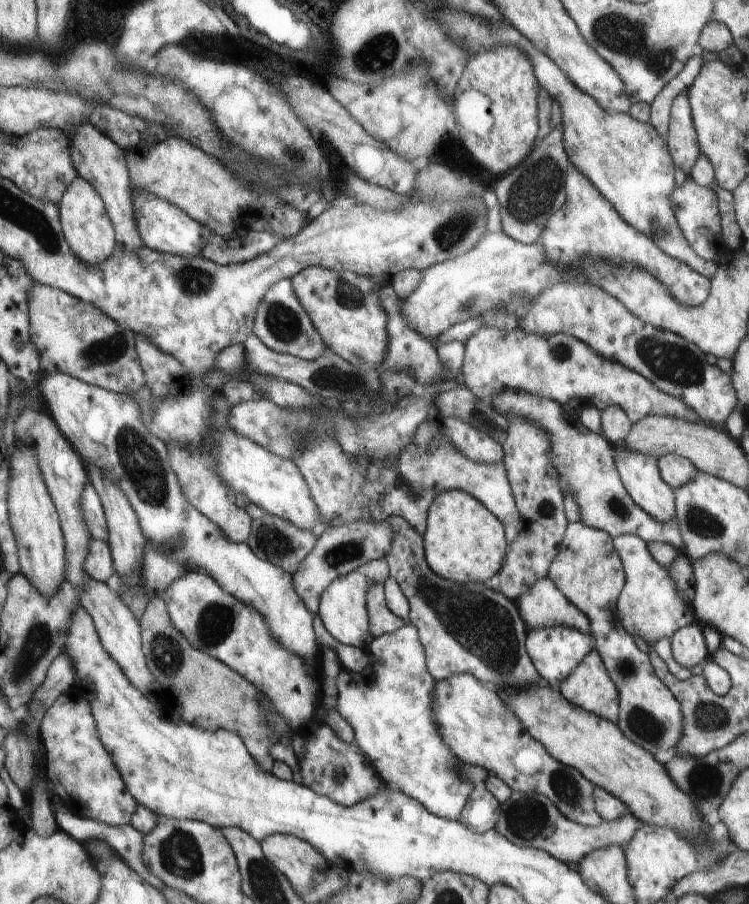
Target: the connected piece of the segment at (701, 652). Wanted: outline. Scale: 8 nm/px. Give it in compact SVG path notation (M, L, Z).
M693 622L685 628L679 628L669 640L671 640L671 650L673 650L675 662L679 662L685 668L701 664L709 658L709 652L705 648L705 640L703 640L703 628L697 622Z

